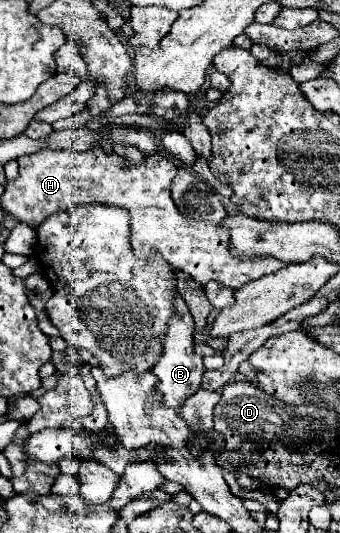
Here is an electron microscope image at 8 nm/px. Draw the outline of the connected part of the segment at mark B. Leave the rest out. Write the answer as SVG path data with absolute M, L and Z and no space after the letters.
M183 298L175 300L175 308L177 308L177 316L173 316L169 320L169 330L165 336L165 348L163 348L163 356L161 360L153 366L153 374L159 378L155 392L161 396L161 404L165 404L167 408L179 408L189 396L193 396L193 392L197 392L201 388L201 378L205 372L203 366L203 358L195 352L195 344L193 344L193 318L189 314L189 308L185 306Z

